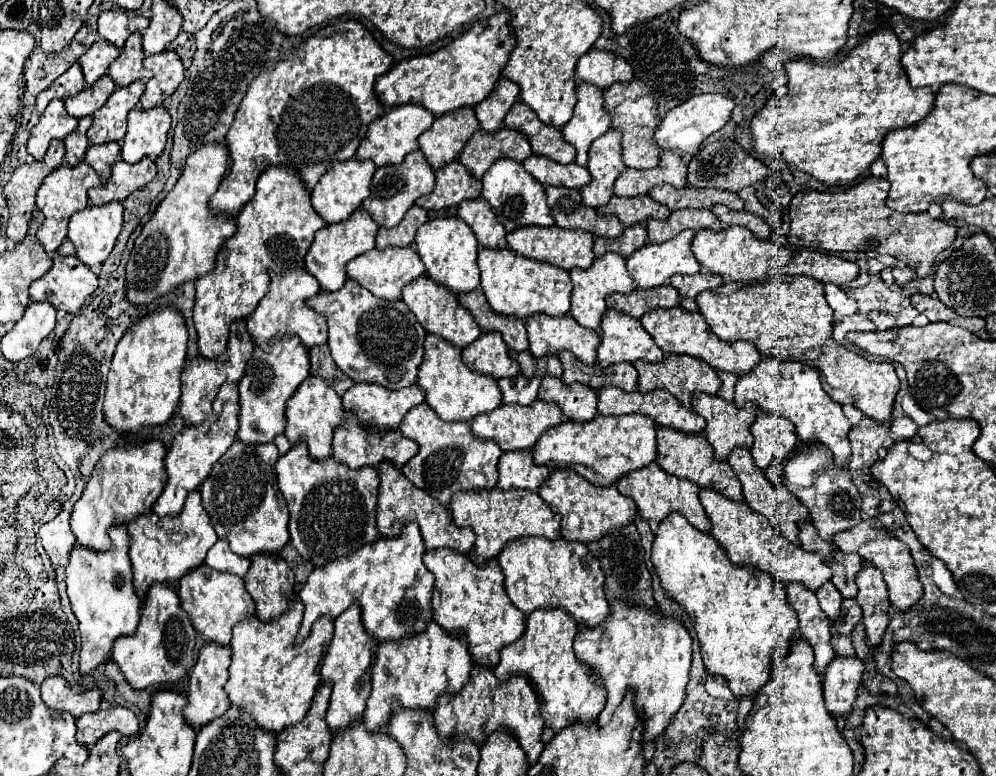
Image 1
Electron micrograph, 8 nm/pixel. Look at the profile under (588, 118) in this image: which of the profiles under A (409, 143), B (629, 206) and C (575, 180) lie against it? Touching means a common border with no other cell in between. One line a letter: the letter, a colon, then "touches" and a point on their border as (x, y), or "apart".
A: apart
B: apart
C: touches (579, 165)

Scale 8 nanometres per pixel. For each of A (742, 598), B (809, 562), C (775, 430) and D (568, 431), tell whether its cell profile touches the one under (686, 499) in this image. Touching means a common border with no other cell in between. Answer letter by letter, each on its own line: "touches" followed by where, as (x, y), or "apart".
A: touches (685, 519)
B: touches (704, 510)
C: apart
D: touches (634, 469)

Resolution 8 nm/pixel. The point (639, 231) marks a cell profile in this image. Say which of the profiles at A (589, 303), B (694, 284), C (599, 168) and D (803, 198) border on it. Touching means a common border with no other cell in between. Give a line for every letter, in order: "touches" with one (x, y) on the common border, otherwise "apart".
A: touches (611, 251)
B: apart
C: apart
D: apart

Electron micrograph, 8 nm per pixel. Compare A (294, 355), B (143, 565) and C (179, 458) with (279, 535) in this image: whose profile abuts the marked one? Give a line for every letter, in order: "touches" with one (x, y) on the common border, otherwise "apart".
A: touches (254, 443)
B: touches (208, 515)
C: touches (216, 462)

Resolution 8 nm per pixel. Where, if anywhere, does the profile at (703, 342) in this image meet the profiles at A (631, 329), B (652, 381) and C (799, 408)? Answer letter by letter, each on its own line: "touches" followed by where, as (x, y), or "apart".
A: touches (652, 337)
B: touches (695, 357)
C: touches (751, 369)

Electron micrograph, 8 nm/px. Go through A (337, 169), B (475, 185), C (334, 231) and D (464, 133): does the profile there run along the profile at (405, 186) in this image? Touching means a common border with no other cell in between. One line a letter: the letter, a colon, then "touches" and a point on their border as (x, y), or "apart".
A: touches (370, 187)
B: touches (430, 191)
C: touches (371, 215)
D: touches (426, 159)

